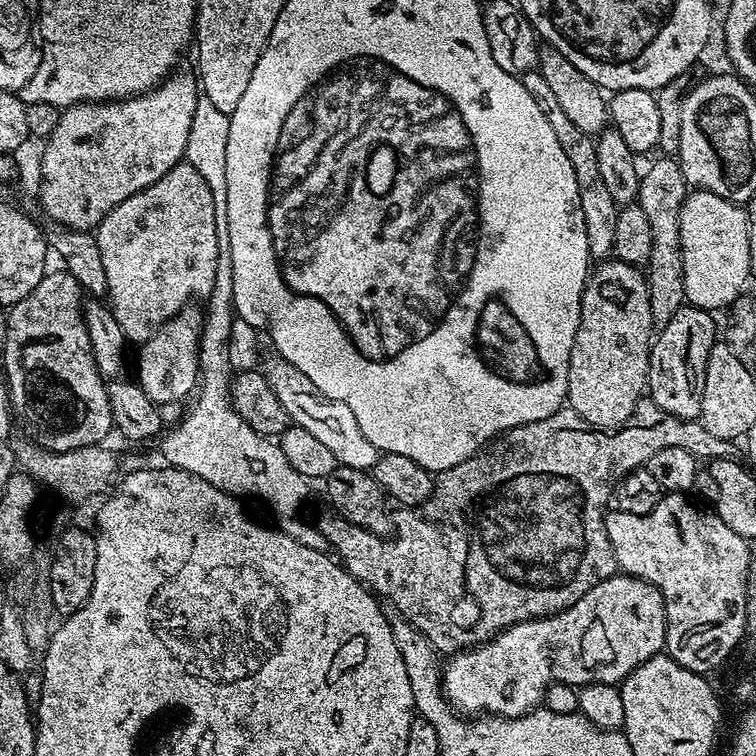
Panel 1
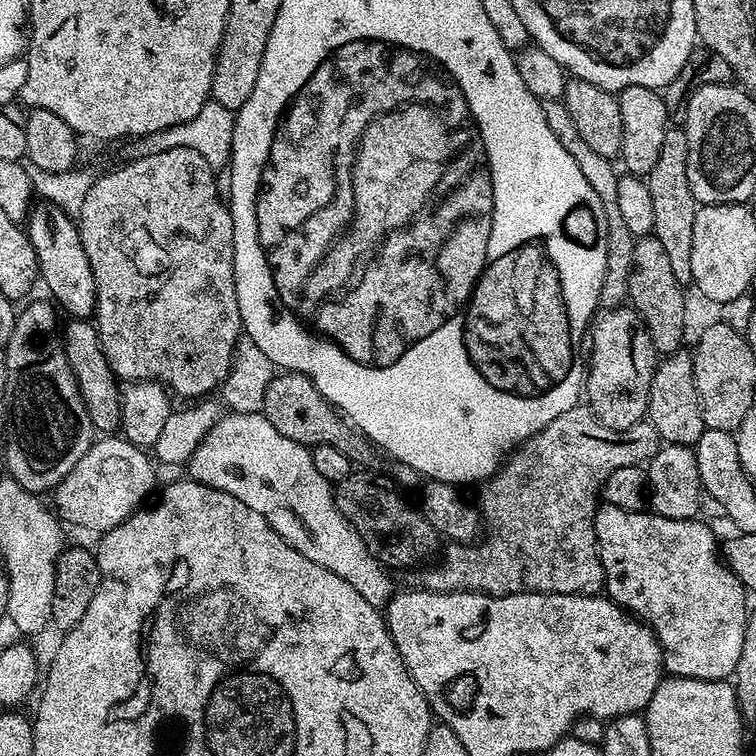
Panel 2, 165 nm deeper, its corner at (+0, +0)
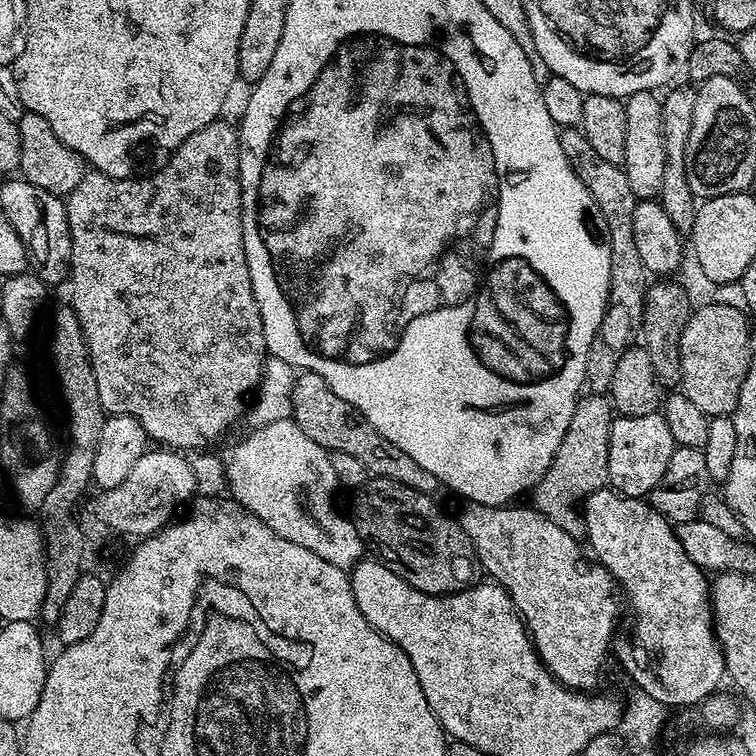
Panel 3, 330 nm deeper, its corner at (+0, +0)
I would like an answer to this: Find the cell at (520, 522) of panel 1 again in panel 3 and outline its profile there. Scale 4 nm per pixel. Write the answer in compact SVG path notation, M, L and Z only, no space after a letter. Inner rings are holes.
M607 395L586 396L577 399L576 409L570 418L570 426L566 426L566 434L554 454L554 462L550 462L546 474L538 481L530 496L531 503L540 513L575 537L579 537L582 532L581 505L588 499L589 494L608 484L608 442L610 426L614 419L614 405Z

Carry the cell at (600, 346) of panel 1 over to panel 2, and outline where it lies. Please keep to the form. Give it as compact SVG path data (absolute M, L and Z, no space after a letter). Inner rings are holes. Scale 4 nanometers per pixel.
M621 306L601 311L590 328L592 360L586 364L586 400L596 419L619 432L641 423L648 415L650 382L656 373L658 353L648 327L635 308Z

